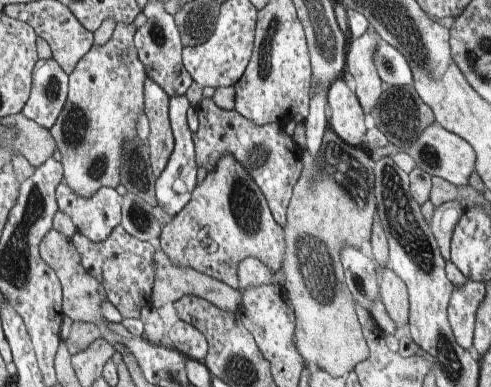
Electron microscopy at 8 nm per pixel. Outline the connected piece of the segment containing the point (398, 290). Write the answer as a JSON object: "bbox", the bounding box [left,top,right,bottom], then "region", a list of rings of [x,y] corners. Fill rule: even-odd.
{"bbox":[380,268,410,326],"region":[[[391,268],[380,271],[380,300],[384,304],[390,317],[396,325],[403,326],[408,322],[410,304],[408,301],[408,288]]]}

